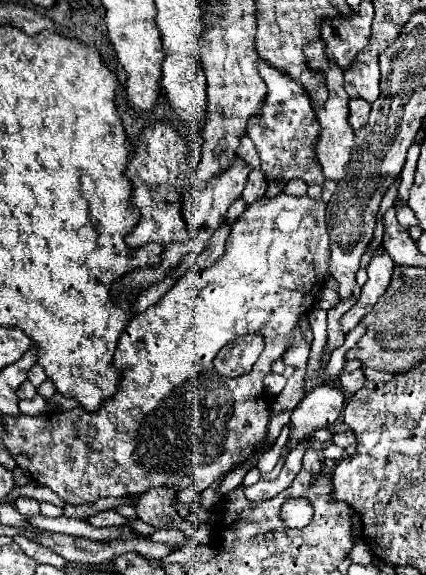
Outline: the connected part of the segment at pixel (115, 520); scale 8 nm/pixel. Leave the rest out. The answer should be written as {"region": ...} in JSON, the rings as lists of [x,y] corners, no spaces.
{"region":[[[110,509],[110,511],[100,511],[92,517],[88,517],[88,523],[92,523],[94,527],[114,527],[114,525],[120,527],[120,525],[128,523],[128,519],[122,517],[120,513],[116,513],[114,509]]]}

